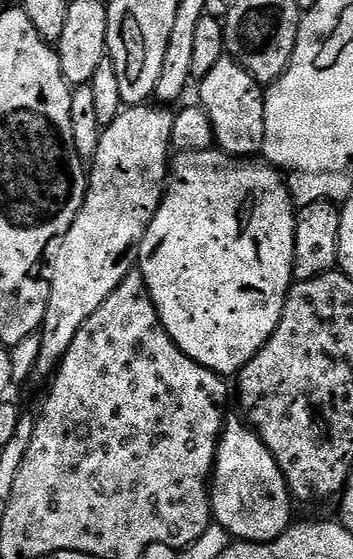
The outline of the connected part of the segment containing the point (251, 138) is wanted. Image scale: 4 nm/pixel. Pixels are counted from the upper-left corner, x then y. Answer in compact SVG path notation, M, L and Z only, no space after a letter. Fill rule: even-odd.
M223 57L197 84L200 106L212 121L215 144L219 150L234 158L257 156L262 151L264 139L264 105L266 97L263 84L255 81L252 73L234 59Z

